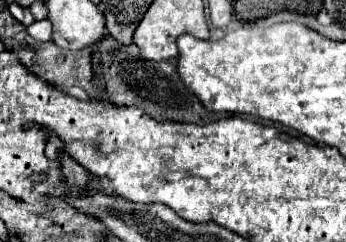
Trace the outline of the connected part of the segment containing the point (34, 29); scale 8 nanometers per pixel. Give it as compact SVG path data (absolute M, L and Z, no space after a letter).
M48 19L36 21L28 27L28 33L38 41L50 41L52 39L52 23Z

